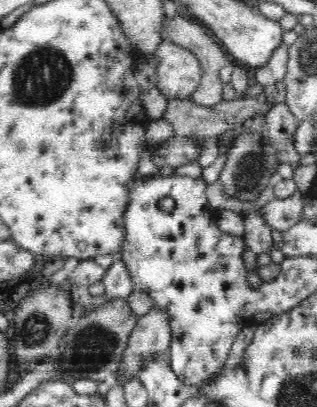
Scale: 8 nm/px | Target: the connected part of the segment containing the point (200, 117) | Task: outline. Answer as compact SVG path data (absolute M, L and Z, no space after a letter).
M255 97L250 99L237 99L234 102L220 102L211 107L200 107L188 102L180 102L178 100L170 100L166 103L166 108L162 112L160 119L168 122L172 126L174 133L180 136L204 136L215 140L217 136L222 136L224 132L234 130L236 126L252 120L254 116L265 116L273 109L270 103L258 102Z

